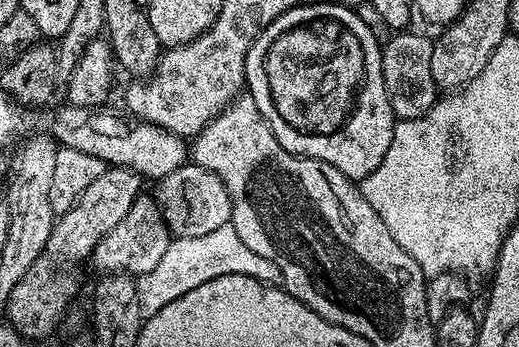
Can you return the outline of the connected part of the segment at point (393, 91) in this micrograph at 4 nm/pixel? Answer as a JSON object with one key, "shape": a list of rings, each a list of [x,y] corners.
{"shape":[[[394,32],[381,46],[383,83],[387,87],[387,99],[391,103],[391,111],[397,121],[419,119],[427,115],[427,111],[431,111],[433,104],[439,100],[437,84],[435,79],[431,79],[433,41],[421,33],[409,32]]]}

